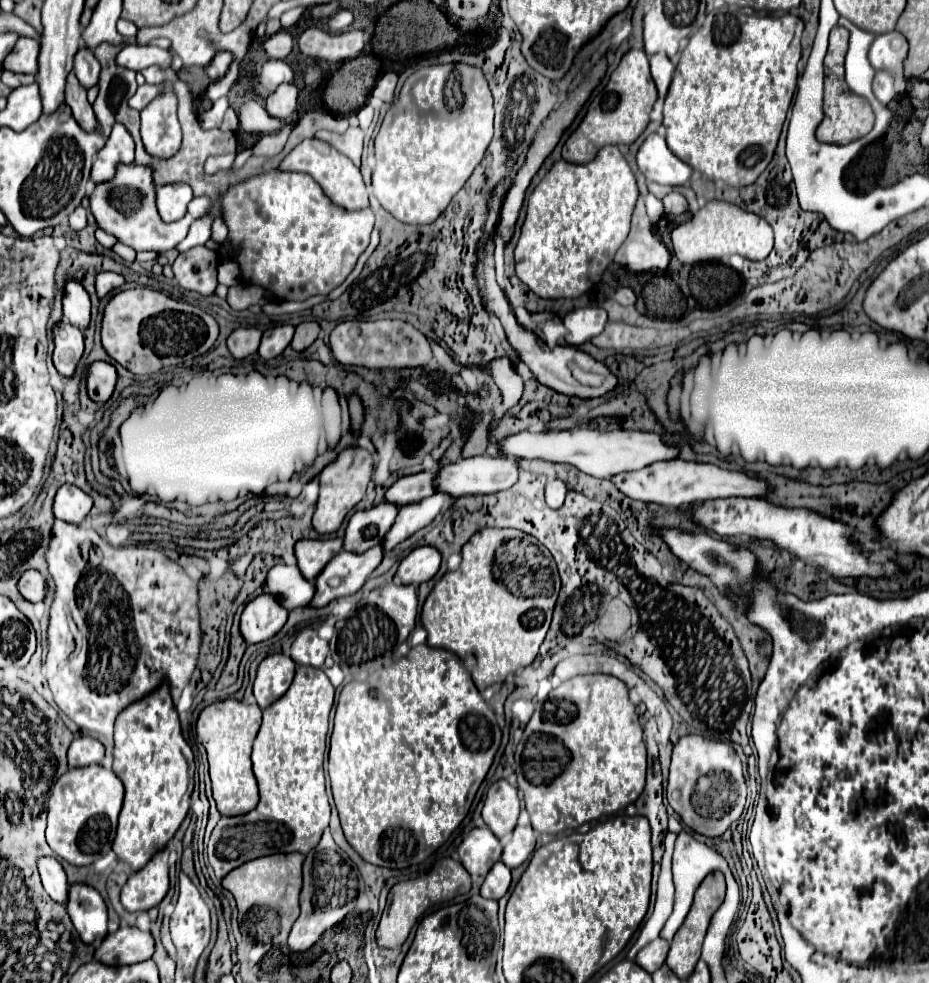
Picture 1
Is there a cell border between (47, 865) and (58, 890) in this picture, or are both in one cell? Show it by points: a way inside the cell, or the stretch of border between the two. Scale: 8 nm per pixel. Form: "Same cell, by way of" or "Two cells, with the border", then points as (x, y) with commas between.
Same cell, by way of (56, 879)

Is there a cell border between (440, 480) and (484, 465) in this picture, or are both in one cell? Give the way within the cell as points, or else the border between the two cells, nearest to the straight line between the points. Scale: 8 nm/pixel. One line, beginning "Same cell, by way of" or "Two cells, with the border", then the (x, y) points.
Same cell, by way of (462, 473)

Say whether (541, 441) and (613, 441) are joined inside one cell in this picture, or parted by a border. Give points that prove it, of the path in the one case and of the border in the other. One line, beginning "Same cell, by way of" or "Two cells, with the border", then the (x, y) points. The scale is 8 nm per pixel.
Same cell, by way of (577, 444)

